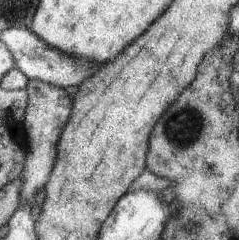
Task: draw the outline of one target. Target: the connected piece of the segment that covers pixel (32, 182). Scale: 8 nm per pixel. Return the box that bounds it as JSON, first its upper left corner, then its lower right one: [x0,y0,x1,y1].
[20,79,72,204]

